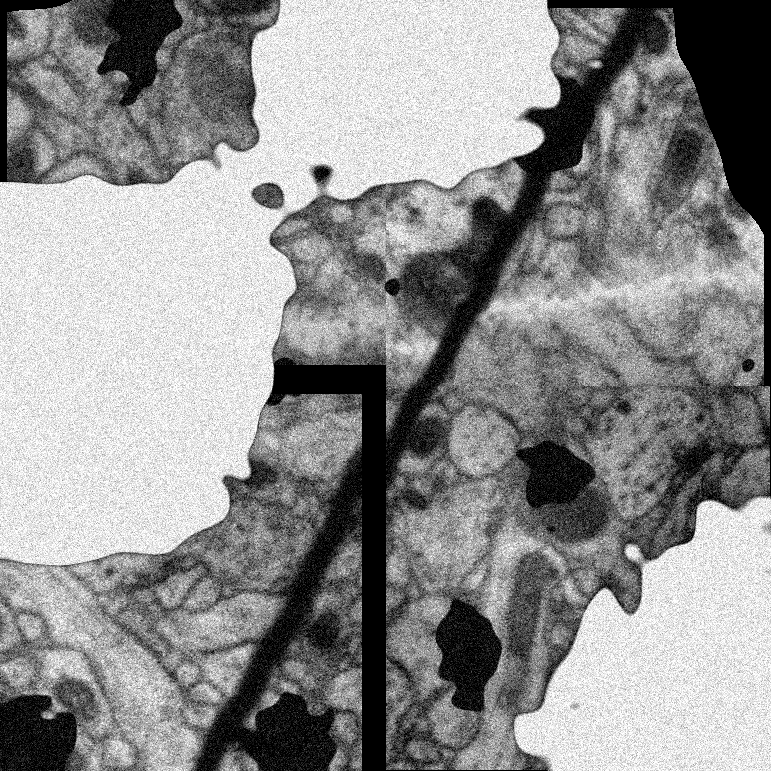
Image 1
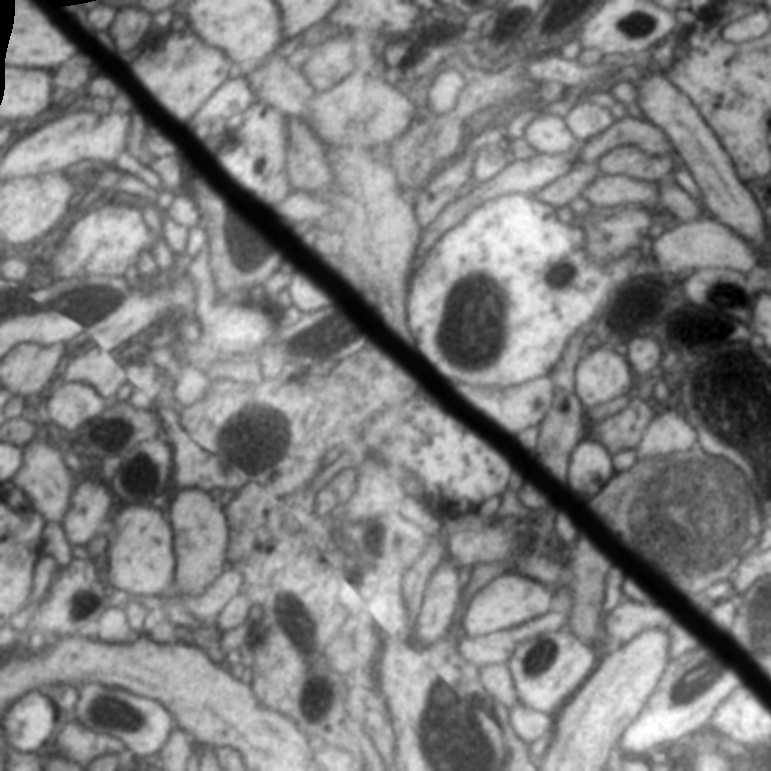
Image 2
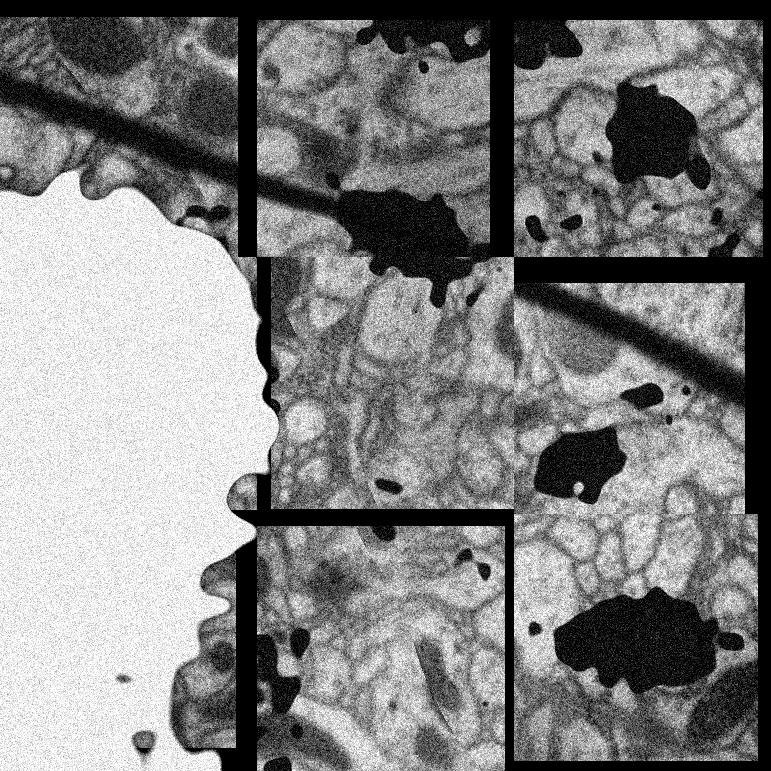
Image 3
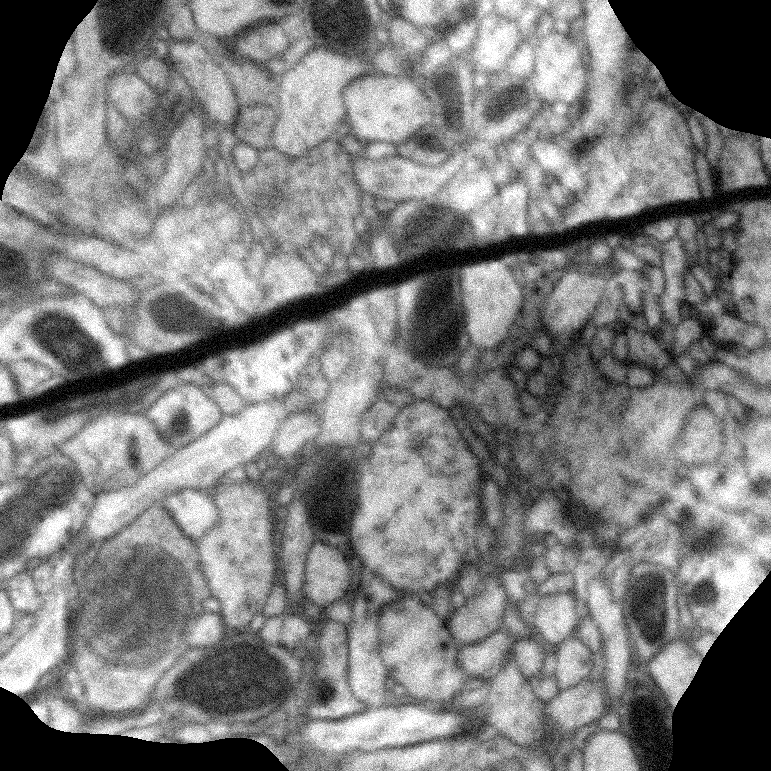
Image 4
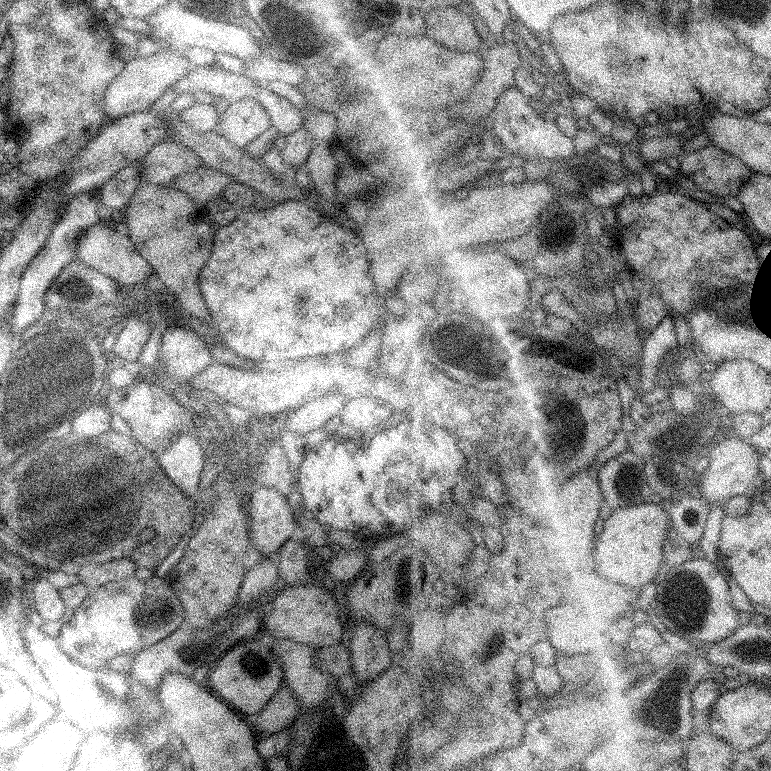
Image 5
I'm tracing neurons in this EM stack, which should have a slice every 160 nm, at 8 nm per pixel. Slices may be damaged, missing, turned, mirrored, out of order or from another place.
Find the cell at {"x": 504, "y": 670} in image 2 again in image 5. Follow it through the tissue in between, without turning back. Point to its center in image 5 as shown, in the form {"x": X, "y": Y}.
{"x": 280, "y": 711}

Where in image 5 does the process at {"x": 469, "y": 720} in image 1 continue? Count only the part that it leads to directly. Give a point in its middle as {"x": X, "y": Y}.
{"x": 743, "y": 387}

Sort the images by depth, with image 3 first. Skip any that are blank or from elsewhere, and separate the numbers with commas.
3, 1, 2, 5, 4

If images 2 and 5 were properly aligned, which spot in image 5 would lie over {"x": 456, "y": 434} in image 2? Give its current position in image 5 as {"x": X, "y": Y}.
{"x": 355, "y": 460}

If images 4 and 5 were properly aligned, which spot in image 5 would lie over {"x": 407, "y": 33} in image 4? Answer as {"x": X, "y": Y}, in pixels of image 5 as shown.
{"x": 716, "y": 543}

